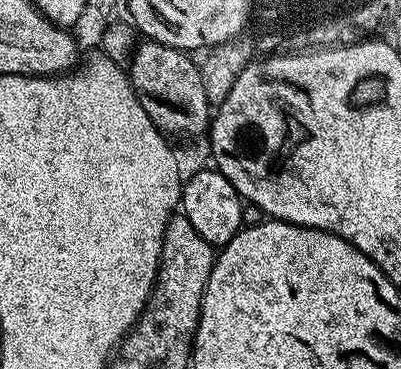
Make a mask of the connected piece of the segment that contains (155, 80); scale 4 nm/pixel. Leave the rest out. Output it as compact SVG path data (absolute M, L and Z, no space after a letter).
M141 40L141 44L135 49L132 57L132 67L128 69L129 81L132 88L139 95L144 93L162 93L170 101L176 101L184 107L188 107L188 115L176 115L176 111L170 111L166 105L160 103L143 103L148 105L145 111L156 113L151 117L157 132L162 129L170 131L192 131L203 136L211 126L212 102L207 89L207 81L203 70L189 58L187 52L181 49L171 48L169 45L158 44L156 41Z

